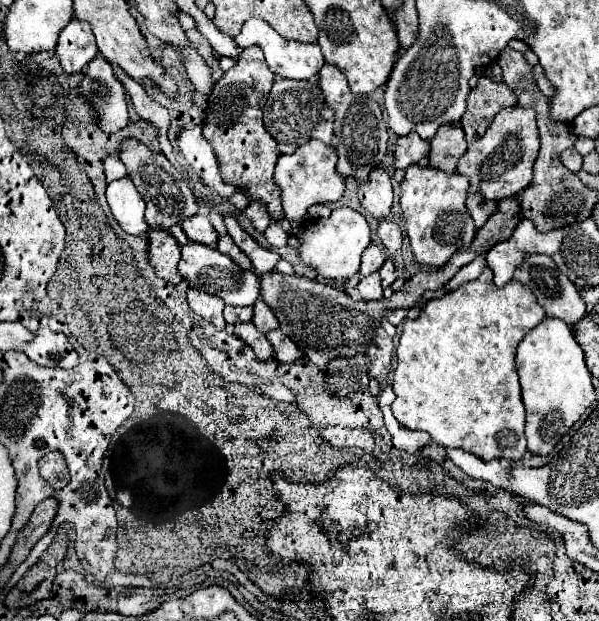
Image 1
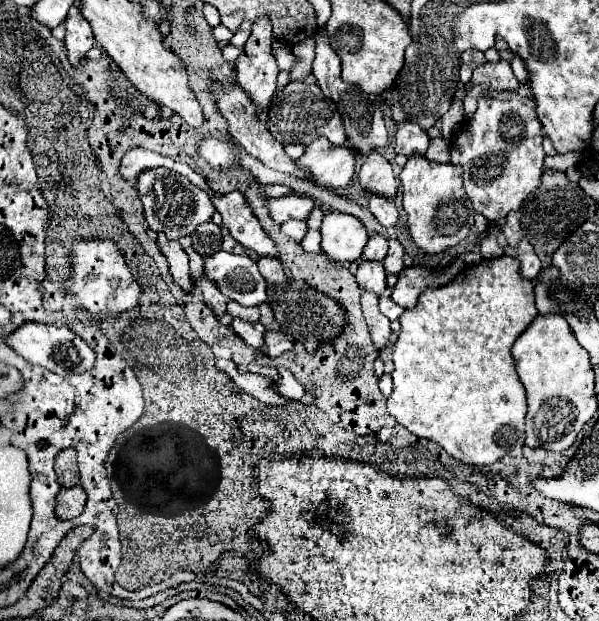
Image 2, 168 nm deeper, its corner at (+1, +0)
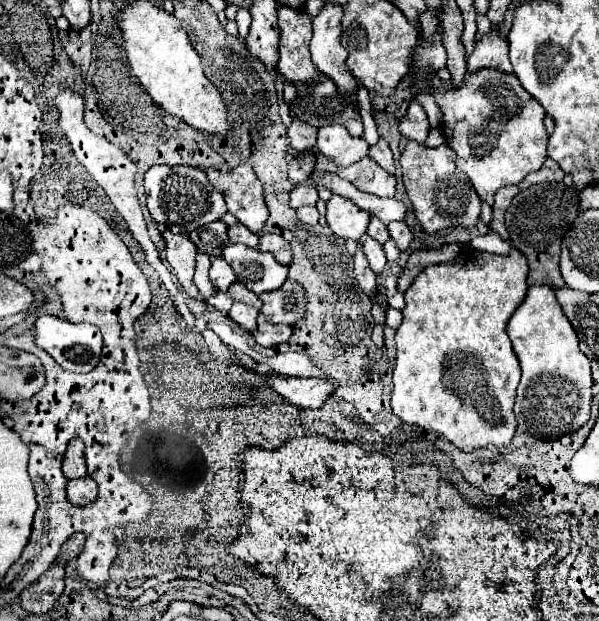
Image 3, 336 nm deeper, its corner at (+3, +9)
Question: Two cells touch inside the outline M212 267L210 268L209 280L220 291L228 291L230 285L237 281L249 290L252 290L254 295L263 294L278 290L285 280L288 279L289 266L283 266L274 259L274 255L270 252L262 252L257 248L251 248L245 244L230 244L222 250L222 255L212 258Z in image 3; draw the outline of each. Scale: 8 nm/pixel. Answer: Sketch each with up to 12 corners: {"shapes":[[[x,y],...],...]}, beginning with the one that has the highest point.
{"shapes":[[[230,244],[221,255],[254,295],[288,279],[270,252]],[[222,256],[213,257],[209,280],[220,291],[237,282]]]}

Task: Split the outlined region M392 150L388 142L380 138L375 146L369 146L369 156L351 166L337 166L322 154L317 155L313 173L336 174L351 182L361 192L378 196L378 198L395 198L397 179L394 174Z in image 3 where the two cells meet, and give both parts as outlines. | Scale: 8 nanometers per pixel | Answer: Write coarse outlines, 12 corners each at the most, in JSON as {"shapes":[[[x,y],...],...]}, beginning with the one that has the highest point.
{"shapes":[[[380,138],[369,155],[388,173],[394,173],[392,150]],[[317,155],[315,175],[336,174],[361,192],[395,198],[397,179],[369,156],[337,166]]]}

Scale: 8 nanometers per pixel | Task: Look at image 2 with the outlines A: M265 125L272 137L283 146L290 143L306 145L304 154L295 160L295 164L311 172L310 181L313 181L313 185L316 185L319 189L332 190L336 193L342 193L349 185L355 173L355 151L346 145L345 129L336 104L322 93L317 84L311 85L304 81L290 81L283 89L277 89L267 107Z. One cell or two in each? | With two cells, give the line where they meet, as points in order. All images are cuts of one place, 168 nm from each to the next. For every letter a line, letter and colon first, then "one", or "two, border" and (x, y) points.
A: two, border (345, 145), (332, 144), (325, 137), (318, 136), (306, 146)

